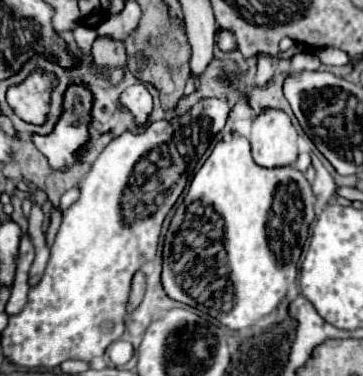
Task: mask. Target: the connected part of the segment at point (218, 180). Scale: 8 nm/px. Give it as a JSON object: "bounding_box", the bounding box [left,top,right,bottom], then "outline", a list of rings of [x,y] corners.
{"bounding_box":[162,137,314,329],"outline":[[[228,137],[228,139],[218,141],[212,155],[206,159],[202,169],[194,175],[194,179],[190,183],[190,189],[188,189],[188,195],[186,195],[184,203],[178,207],[178,211],[176,211],[172,223],[170,223],[166,243],[164,243],[164,271],[162,271],[162,285],[164,285],[166,295],[170,295],[170,299],[174,299],[174,301],[186,303],[186,305],[190,305],[190,307],[194,307],[202,313],[208,313],[210,317],[218,319],[228,329],[250,327],[254,321],[258,321],[258,319],[266,317],[268,313],[272,313],[280,305],[280,301],[286,297],[290,283],[296,281],[302,243],[308,237],[308,225],[312,223],[312,219],[314,219],[314,193],[310,189],[310,183],[306,181],[306,177],[298,169],[294,169],[294,167],[266,169],[266,167],[256,165],[252,161],[252,155],[250,155],[250,143],[244,137]]]}

